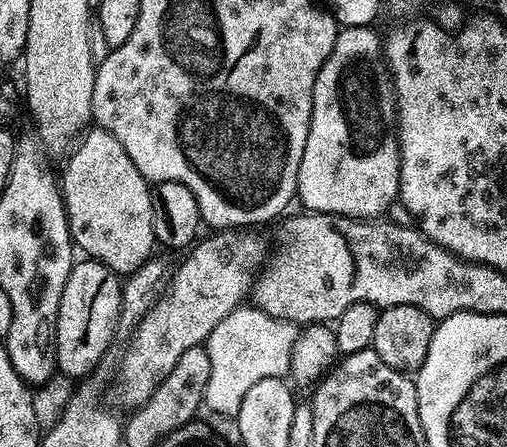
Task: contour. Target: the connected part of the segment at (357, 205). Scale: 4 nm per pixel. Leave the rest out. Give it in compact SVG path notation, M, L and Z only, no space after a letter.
M348 25L338 30L338 38L332 47L332 55L320 67L320 75L316 75L316 87L312 95L312 119L308 127L308 143L304 143L304 159L300 159L298 172L297 200L303 201L305 208L312 213L331 213L341 217L357 217L359 219L378 219L390 204L398 201L398 130L396 128L396 98L392 88L392 78L384 60L384 43L374 34L375 30L368 25Z

